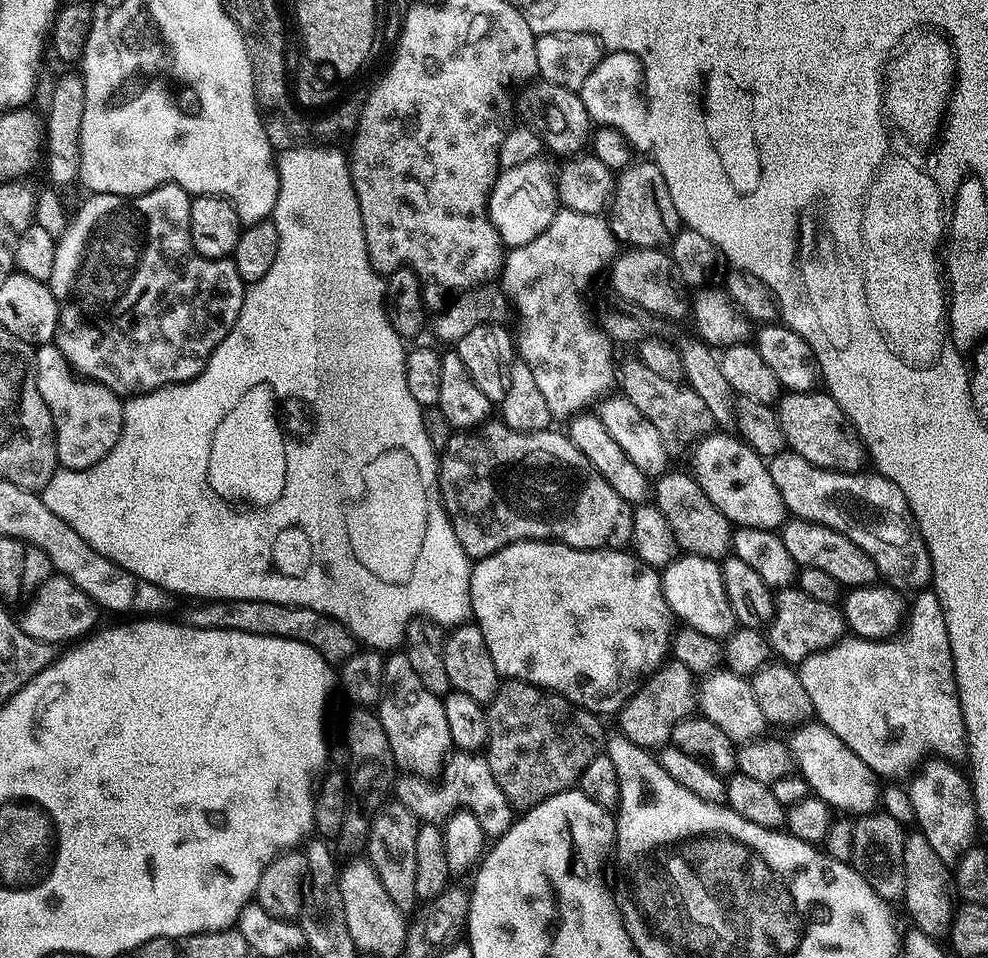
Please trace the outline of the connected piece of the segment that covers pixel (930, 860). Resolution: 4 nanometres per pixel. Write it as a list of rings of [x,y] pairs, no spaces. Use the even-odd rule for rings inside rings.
[[[912,830],[904,837],[904,849],[902,850],[902,862],[904,863],[904,894],[902,905],[908,911],[908,916],[913,920],[915,927],[921,932],[933,938],[944,938],[948,935],[948,929],[952,926],[954,915],[954,888],[950,883],[949,865],[934,854],[930,842],[919,830]]]

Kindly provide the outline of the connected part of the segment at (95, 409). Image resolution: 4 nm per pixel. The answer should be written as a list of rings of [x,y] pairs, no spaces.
[[[55,343],[36,348],[38,394],[50,410],[52,435],[56,442],[56,460],[65,469],[89,468],[97,464],[118,442],[124,429],[124,400],[106,386],[81,378],[72,371],[68,359]]]

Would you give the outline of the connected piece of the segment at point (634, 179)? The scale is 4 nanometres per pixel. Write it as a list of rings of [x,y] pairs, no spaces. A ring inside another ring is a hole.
[[[654,162],[629,164],[615,177],[615,192],[610,203],[612,233],[616,236],[617,241],[629,240],[627,243],[637,248],[663,249],[674,235],[673,229],[668,229],[668,212],[670,216],[671,202],[670,194],[666,190],[666,178],[662,178],[662,170],[658,170],[658,166]]]

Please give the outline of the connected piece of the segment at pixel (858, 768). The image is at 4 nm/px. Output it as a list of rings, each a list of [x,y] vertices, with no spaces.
[[[809,722],[799,725],[791,736],[792,759],[799,775],[806,778],[811,795],[818,797],[819,800],[825,800],[829,808],[840,814],[851,814],[857,817],[863,816],[866,812],[877,811],[881,803],[881,781],[876,773],[870,770],[870,766],[866,766],[866,762],[862,762],[862,758],[858,758],[858,754],[854,754],[854,750],[850,750],[850,746],[846,746],[846,742],[838,738],[838,734],[834,734],[834,730],[830,730],[825,724],[819,722]]]

